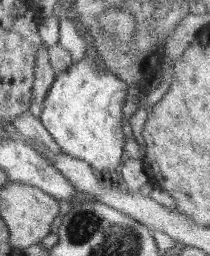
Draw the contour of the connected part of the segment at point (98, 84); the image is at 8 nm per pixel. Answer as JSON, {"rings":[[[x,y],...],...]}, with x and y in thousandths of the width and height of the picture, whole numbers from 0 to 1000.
{"rings":[[[400,215],[390,234],[343,250],[329,270],[267,289],[262,316],[243,328],[224,375],[205,383],[186,469],[271,566],[290,574],[300,602],[414,629],[471,684],[495,688],[557,676],[562,652],[576,645],[595,566],[590,520],[605,512],[586,410],[600,395],[614,332],[571,313],[510,262],[481,262],[471,242]]]}

